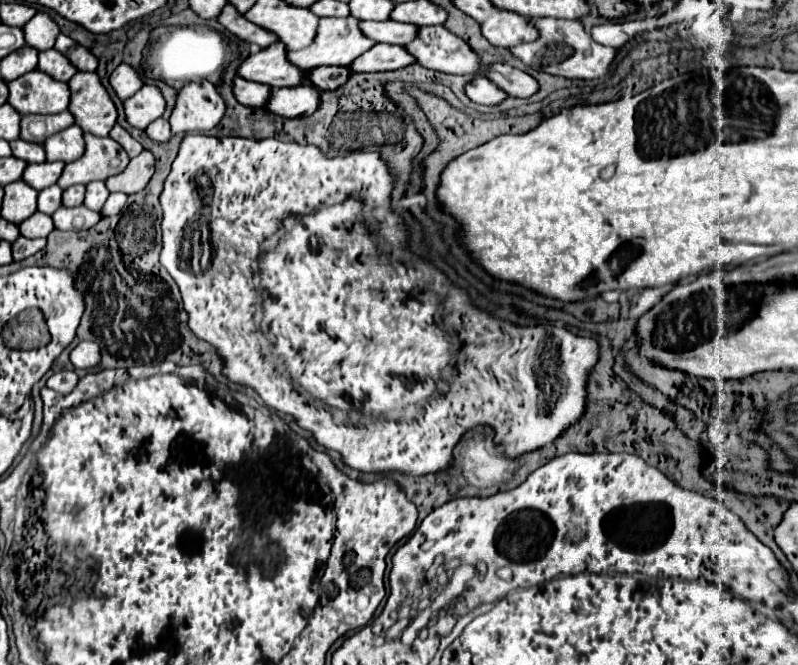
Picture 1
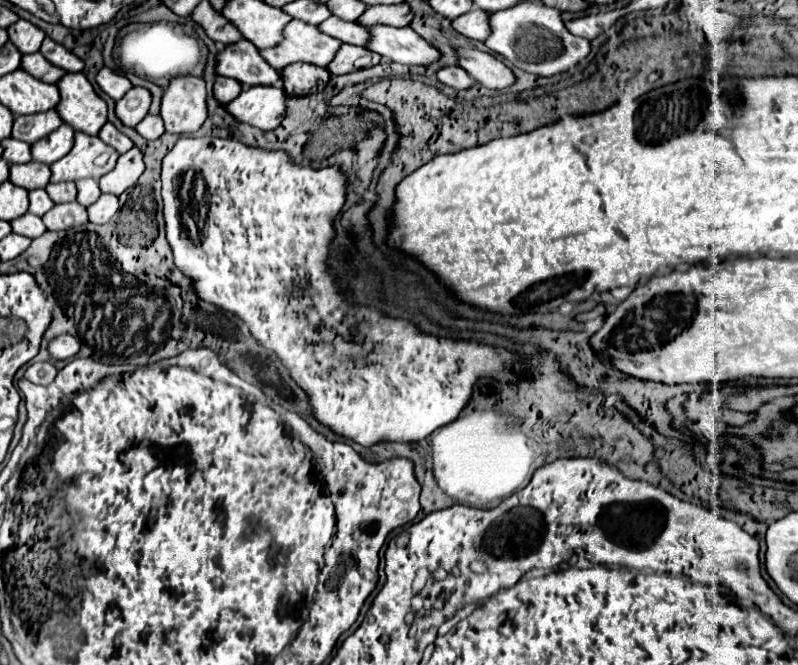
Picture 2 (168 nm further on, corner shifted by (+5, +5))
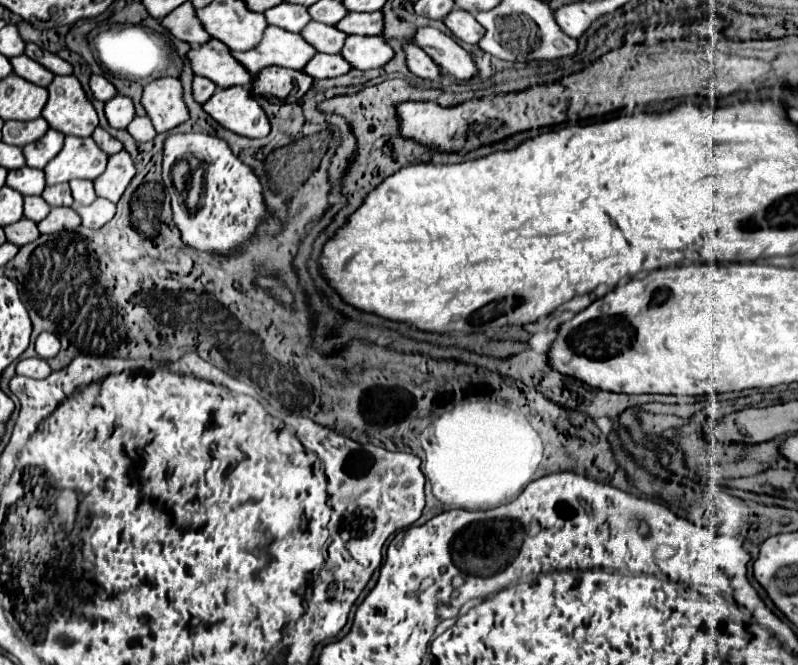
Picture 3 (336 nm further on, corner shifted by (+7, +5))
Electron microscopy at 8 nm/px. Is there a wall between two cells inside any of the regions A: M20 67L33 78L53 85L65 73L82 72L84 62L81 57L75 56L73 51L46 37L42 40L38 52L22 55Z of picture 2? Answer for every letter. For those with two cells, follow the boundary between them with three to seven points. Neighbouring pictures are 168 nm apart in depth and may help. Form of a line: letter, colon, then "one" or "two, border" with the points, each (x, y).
A: two, border (38, 52), (52, 63), (66, 72)

